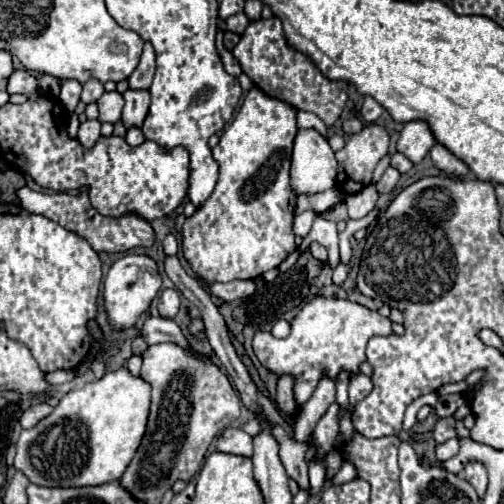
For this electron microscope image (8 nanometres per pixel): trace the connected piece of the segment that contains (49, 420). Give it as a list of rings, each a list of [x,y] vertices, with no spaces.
[[[126,368],[106,372],[100,380],[86,384],[80,390],[68,392],[54,412],[40,420],[34,428],[22,430],[16,444],[16,470],[22,470],[30,482],[38,486],[100,486],[118,480],[128,468],[140,440],[146,432],[150,410],[150,384],[140,376],[132,376]]]

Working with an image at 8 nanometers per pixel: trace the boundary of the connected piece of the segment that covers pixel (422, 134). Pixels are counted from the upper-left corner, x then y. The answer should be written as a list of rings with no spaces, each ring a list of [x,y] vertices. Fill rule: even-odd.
[[[408,122],[404,124],[404,130],[400,132],[400,138],[396,142],[396,150],[404,154],[412,164],[422,162],[422,158],[428,154],[428,150],[436,144],[430,128],[426,122]]]

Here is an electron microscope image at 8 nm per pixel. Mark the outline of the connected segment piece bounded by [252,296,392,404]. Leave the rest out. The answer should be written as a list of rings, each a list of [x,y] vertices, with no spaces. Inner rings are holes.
[[[314,298],[306,304],[300,314],[292,320],[292,332],[288,338],[278,340],[270,332],[256,332],[252,348],[262,366],[274,374],[292,374],[296,378],[294,396],[298,404],[310,400],[312,392],[318,386],[318,380],[326,374],[336,378],[340,370],[350,370],[354,376],[360,372],[360,364],[366,360],[366,344],[372,336],[392,334],[390,318],[380,316],[374,310],[368,310],[356,302],[340,298]]]

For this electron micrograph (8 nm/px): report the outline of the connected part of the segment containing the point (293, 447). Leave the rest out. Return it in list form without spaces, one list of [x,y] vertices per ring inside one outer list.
[[[274,426],[274,436],[276,436],[278,444],[280,444],[280,458],[282,458],[282,464],[284,464],[286,472],[288,472],[288,476],[292,480],[296,480],[302,490],[310,490],[308,460],[306,460],[308,444],[292,440],[280,426]]]

